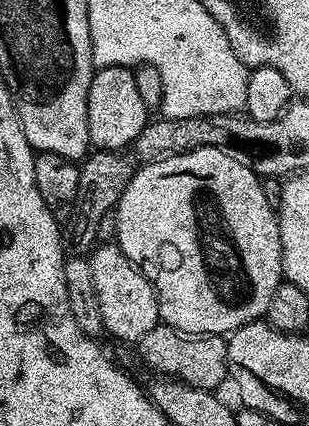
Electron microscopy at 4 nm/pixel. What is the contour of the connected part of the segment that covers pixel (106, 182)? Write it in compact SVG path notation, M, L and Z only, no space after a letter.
M95 150L81 160L80 185L76 193L74 211L69 219L65 220L64 230L61 232L62 246L67 256L89 256L99 242L97 229L100 217L104 216L108 209L117 208L120 197L136 170L135 164L124 156L125 154L116 151Z

